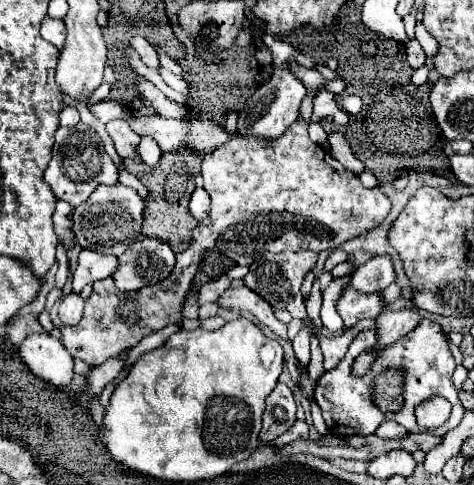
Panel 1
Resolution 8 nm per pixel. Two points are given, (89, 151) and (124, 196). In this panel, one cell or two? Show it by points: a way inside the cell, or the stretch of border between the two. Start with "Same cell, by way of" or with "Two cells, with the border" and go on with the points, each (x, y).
Two cells, with the border (73, 208), (87, 201), (98, 185), (115, 185), (118, 182)

